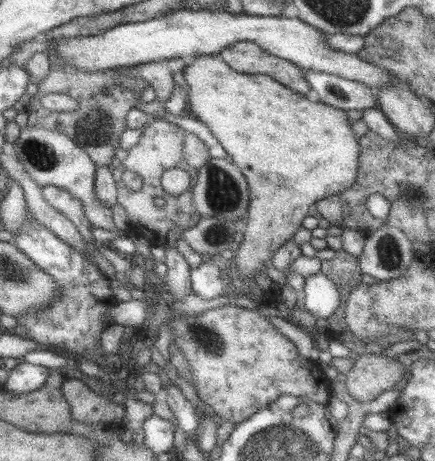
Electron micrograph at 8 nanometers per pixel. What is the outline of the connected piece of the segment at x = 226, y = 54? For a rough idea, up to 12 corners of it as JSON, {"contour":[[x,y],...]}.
{"contour":[[236,42],[219,56],[233,70],[268,74],[304,95],[303,67],[256,42]]}

